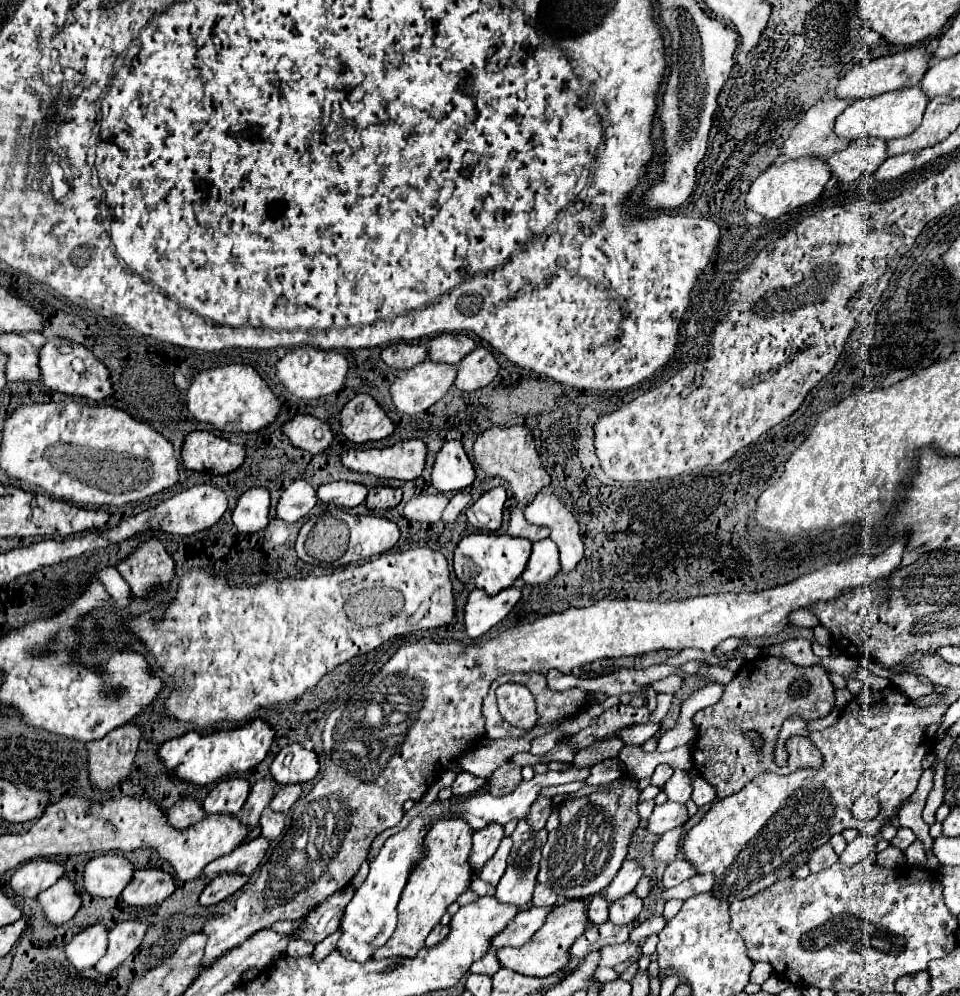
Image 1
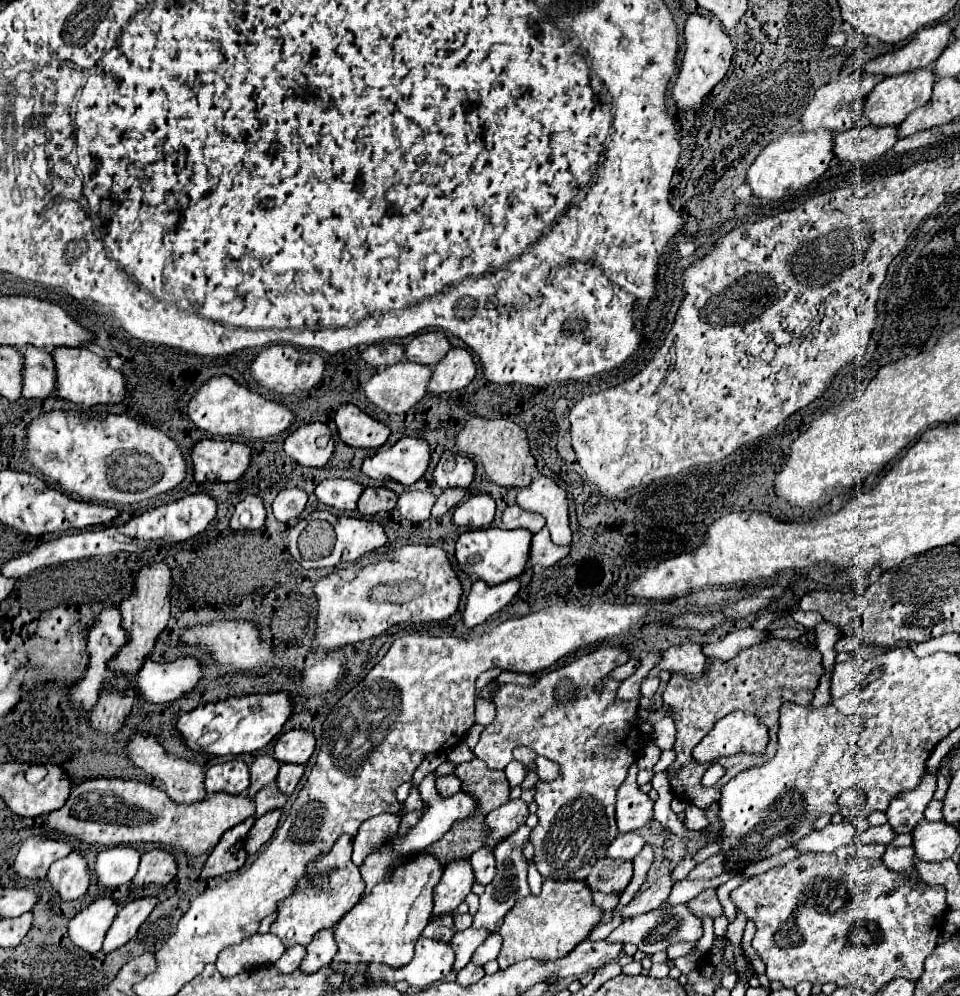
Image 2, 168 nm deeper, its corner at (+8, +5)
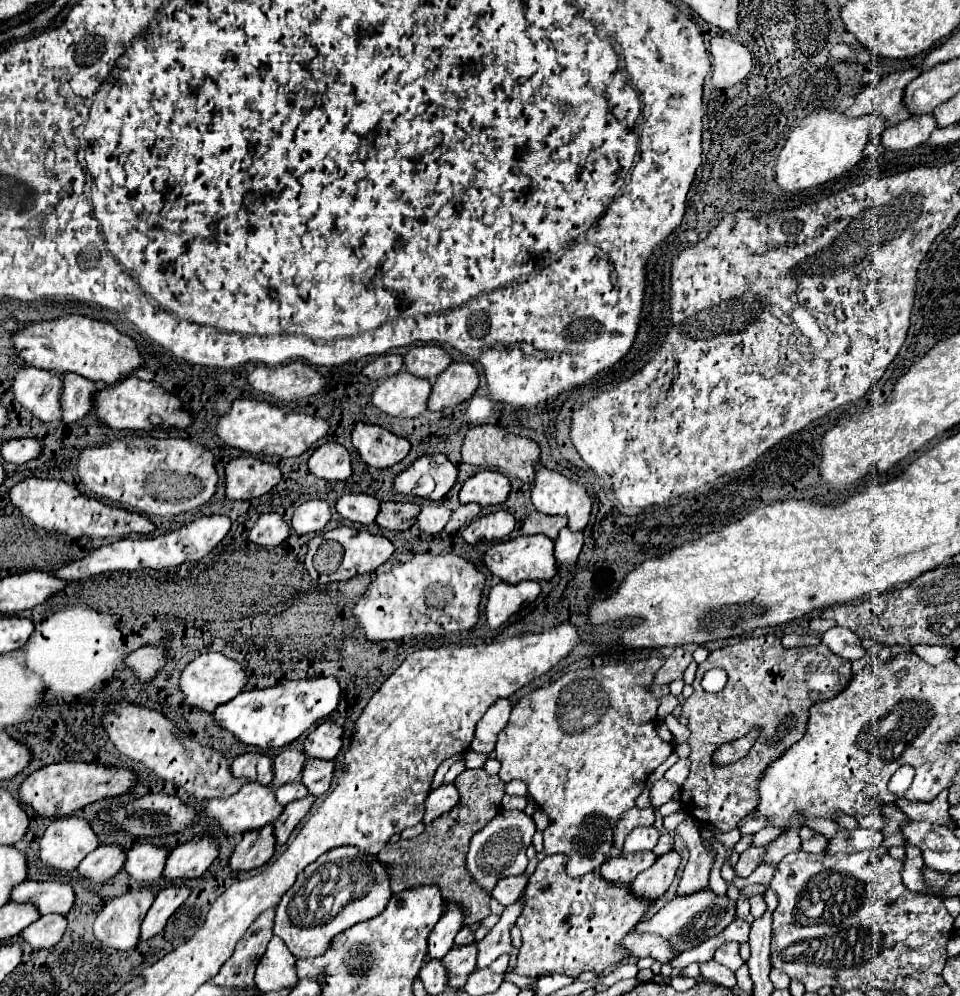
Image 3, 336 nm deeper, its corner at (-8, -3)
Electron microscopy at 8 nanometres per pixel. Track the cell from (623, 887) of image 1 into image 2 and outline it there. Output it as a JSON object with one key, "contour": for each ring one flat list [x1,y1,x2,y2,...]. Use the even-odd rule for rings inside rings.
{"contour":[[628,832,628,834,620,834,616,836,616,840,610,842,608,846,608,856,610,858,624,858,624,860,632,860,644,846,644,838,636,832]]}

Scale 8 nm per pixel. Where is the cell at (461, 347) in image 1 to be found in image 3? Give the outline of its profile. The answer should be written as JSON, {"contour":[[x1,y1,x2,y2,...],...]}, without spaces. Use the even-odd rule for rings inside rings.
{"contour":[[414,346,404,354,404,368,430,382,434,382,450,364,452,356,442,346]]}

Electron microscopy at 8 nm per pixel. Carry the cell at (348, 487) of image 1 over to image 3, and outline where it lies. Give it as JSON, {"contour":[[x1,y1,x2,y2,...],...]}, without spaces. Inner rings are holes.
{"contour":[[344,494,336,502,336,510,342,518,362,526,368,526,374,522,378,514,378,506,380,502,368,494]]}

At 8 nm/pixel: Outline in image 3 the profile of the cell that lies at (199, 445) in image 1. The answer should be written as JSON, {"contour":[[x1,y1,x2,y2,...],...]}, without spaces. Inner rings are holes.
{"contour":[[240,456,224,466,226,472,226,498,250,500,266,494,280,482,280,470,274,464,262,462,252,456]]}

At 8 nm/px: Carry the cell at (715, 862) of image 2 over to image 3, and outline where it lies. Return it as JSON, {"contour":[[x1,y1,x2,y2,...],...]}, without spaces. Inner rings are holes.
{"contour":[[750,846,746,852,742,852,740,860,734,866,736,876,742,876,742,878,750,876,756,870,756,866,760,864,760,856,762,854,764,854,764,848,756,848,756,846]]}

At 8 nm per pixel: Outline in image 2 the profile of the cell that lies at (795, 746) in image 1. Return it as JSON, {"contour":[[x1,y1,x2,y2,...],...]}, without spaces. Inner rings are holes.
{"contour":[[766,638,760,644,744,648,738,652,738,656,726,662,720,662,718,658,708,658,708,668,696,682,684,678,684,674,674,672,662,694,662,700,670,708,676,724,676,742,672,746,672,750,676,752,676,760,668,766,672,794,680,800,696,804,702,810,706,810,712,802,718,802,720,788,732,776,736,776,740,770,762,764,764,758,744,752,738,752,730,758,718,758,716,762,724,766,726,774,710,788,702,786,702,776,708,770,708,766,706,764,696,766,692,758,692,750,702,740,702,736,706,736,710,728,728,714,728,710,748,710,756,714,766,726,774,726,776,712,784,702,796,702,804,706,812,702,814,690,822,674,824,674,822,656,814,646,802,644,798,640,778,640,778,638]]}

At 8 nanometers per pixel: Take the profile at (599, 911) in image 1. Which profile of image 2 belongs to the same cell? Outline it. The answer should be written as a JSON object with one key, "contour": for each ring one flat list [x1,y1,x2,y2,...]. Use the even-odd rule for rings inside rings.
{"contour":[[594,892,594,904,600,906,604,912,612,912,620,900,620,894,602,894]]}

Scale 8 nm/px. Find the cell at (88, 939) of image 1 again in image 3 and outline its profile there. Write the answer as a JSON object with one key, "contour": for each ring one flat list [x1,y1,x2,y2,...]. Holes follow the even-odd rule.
{"contour":[[148,888,132,890,120,898,106,902,94,922,94,936,114,950,130,950,138,944,140,922,154,902]]}

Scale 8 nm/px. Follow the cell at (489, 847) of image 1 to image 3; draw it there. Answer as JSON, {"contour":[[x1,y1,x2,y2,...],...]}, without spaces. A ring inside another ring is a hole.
{"contour":[[458,902,446,904,446,910,444,910,440,922,432,928,432,936,428,938,428,958,444,958,444,954,454,946,454,936,464,926,464,918,466,918,466,912,464,912,462,904,458,904]]}

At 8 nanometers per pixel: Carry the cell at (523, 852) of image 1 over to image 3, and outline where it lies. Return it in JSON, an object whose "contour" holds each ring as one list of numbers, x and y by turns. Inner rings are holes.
{"contour":[[522,894,512,906,504,908,498,924,494,928,490,928,490,932,480,940,476,942,478,946,478,968,486,968,490,962,494,962,500,954,512,954,512,960,510,960,510,966,508,966,508,972,512,972,512,966,516,962,516,954,512,950,512,944,510,944,510,930,516,922,516,918,520,916,522,912,522,906,524,906,524,900,526,896]]}

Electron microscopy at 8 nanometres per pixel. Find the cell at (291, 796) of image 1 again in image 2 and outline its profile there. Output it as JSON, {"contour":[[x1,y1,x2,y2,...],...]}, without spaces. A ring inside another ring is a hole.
{"contour":[[282,764,280,766,280,772,278,772,278,778,276,778,276,784,280,786,280,790,284,794,292,794,292,790,296,788,296,784,300,782,304,774,304,766,296,766,296,764]]}

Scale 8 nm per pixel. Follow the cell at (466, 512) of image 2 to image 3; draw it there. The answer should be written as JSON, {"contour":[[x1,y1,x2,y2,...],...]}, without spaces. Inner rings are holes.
{"contour":[[496,510,486,516,476,518,468,528,462,532,468,544,476,544,480,540,496,540,504,538,514,530,514,516,506,510]]}

